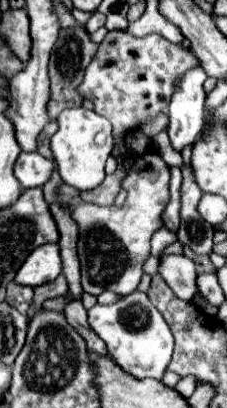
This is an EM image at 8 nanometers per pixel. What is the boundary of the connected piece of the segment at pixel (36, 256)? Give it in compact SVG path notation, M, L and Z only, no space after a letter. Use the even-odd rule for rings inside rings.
M42 245L30 253L30 257L22 263L22 267L16 273L16 283L38 287L48 281L54 281L62 273L62 259L60 259L60 247L54 245Z

